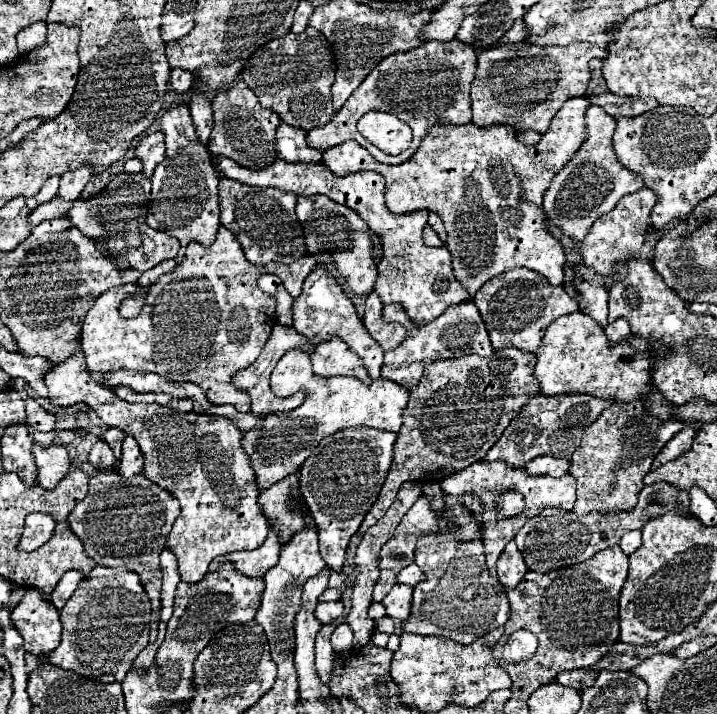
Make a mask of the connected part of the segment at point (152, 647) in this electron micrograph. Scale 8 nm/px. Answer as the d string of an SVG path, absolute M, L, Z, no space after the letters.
M161 622L161 624L159 624L157 640L151 642L149 646L145 646L141 654L137 656L137 662L133 662L133 668L135 668L135 670L149 670L149 668L153 666L155 655L161 646L161 642L163 642L163 638L165 638L165 626L163 626L163 622Z

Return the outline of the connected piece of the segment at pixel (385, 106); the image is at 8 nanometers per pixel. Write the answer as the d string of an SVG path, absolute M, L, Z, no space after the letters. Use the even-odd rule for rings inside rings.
M423 42L419 48L409 52L397 52L387 56L379 62L371 74L361 82L361 86L349 96L343 108L317 130L307 132L307 144L317 150L327 150L345 140L355 140L363 148L371 152L371 156L383 164L401 164L415 154L421 140L425 138L427 130L437 124L469 124L471 122L471 98L469 86L475 78L475 64L477 64L477 50L471 46L463 46L463 42ZM369 110L383 110L399 116L413 128L413 142L411 146L397 154L389 156L379 148L371 146L361 134L357 134L355 122Z

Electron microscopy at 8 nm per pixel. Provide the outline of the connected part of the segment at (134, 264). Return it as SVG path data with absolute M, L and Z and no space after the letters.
M141 226L139 234L141 234L141 240L143 240L141 248L127 252L131 268L135 268L139 272L145 272L145 270L153 268L153 266L157 266L159 262L163 262L167 258L175 258L179 248L181 248L177 238L167 236L161 230Z

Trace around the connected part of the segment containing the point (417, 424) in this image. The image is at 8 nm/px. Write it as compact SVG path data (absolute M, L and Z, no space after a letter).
M505 348L493 352L489 358L481 356L463 356L457 360L441 360L433 362L427 370L421 382L411 390L409 404L403 412L403 426L397 432L397 440L393 446L393 464L389 468L387 480L379 492L377 502L371 506L369 514L361 522L359 532L365 534L369 526L373 526L393 504L397 490L403 482L411 480L417 484L427 484L427 482L441 482L445 476L459 472L473 462L483 460L487 450L501 438L503 430L511 424L513 418L521 412L521 408L529 402L529 398L541 394L541 386L537 378L533 376L535 368L535 354L523 352L519 348Z

